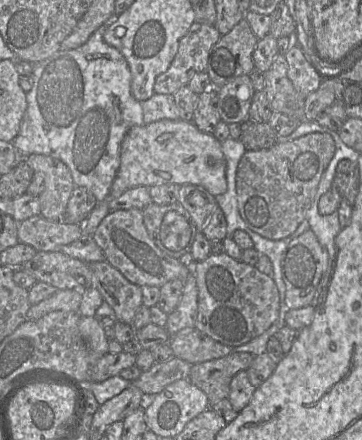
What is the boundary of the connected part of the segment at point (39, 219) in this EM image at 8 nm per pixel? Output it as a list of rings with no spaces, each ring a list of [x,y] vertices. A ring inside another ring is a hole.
[[[41,215],[19,223],[18,240],[32,246],[37,252],[60,251],[62,246],[78,240],[82,235],[79,224],[53,222]]]

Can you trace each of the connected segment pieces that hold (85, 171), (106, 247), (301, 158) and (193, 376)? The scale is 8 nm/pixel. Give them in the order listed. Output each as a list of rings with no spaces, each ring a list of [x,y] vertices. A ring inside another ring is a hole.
[[[107,23],[98,28],[87,40],[86,43],[78,48],[71,50],[59,50],[50,57],[33,64],[33,86],[29,92],[26,93],[27,108],[24,112],[20,129],[17,136],[12,141],[19,158],[26,158],[31,154],[43,154],[57,158],[64,162],[71,171],[74,184],[76,186],[85,187],[96,198],[97,202],[102,202],[110,194],[112,183],[116,177],[120,167],[120,147],[122,140],[127,132],[134,126],[143,124],[150,124],[162,119],[178,120],[179,112],[174,102],[174,97],[171,94],[157,94],[154,93],[149,99],[139,102],[131,93],[131,72],[124,56],[114,47],[108,45],[104,41],[104,33]]]
[[[140,209],[111,211],[98,225],[93,239],[103,251],[105,259],[126,279],[140,287],[160,288],[171,280],[185,281],[191,273],[179,259],[167,255],[153,242],[144,225],[143,211]]]
[[[312,132],[268,149],[246,151],[239,161],[236,193],[239,213],[245,224],[264,238],[280,240],[293,234],[313,203],[319,182],[335,154],[336,146],[328,133]]]
[[[232,352],[215,360],[194,364],[188,379],[206,394],[211,408],[211,404],[228,398],[233,377],[248,370],[254,357],[248,352]]]

